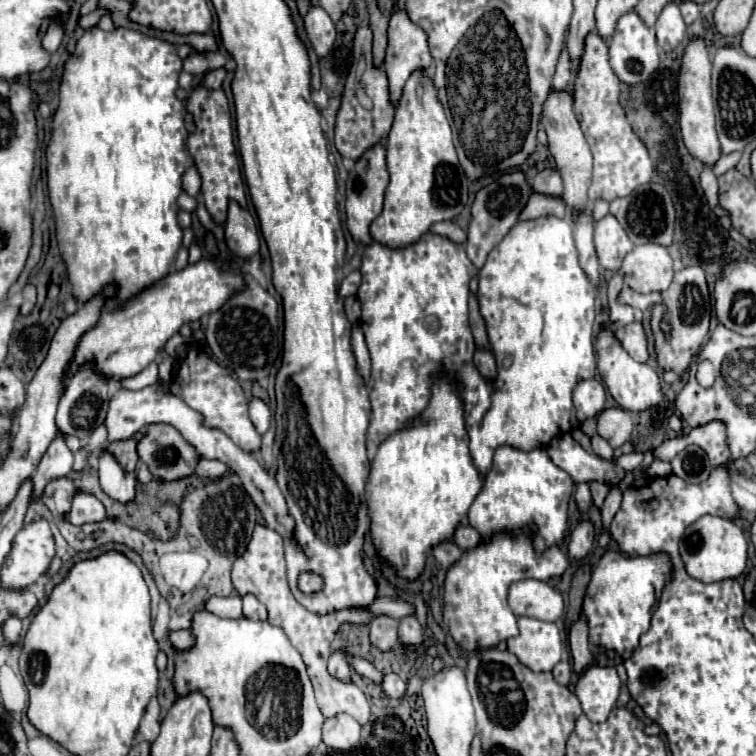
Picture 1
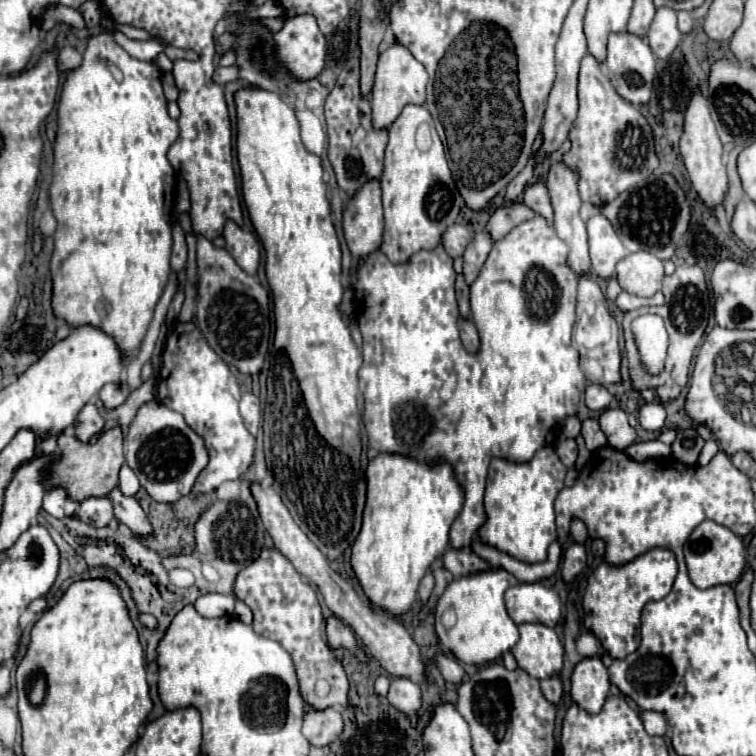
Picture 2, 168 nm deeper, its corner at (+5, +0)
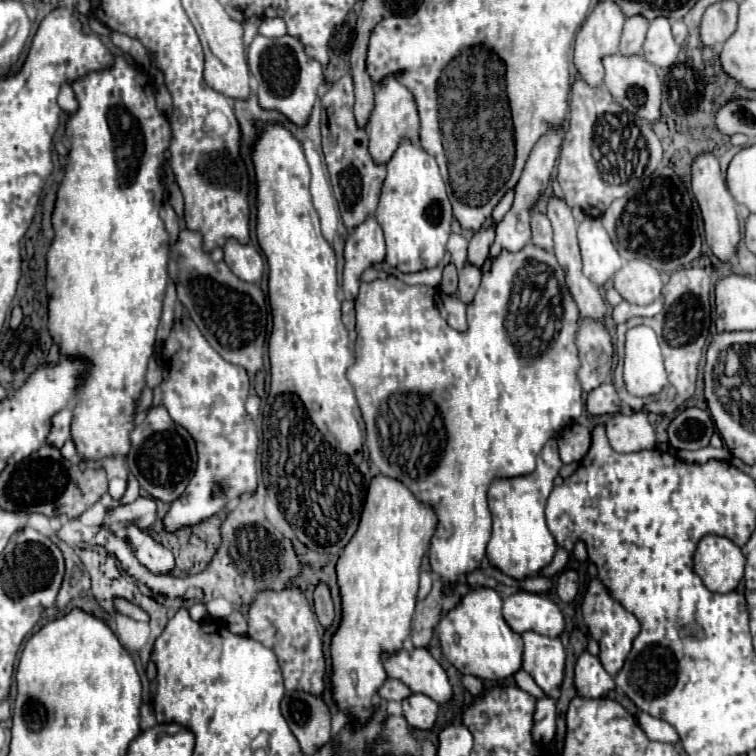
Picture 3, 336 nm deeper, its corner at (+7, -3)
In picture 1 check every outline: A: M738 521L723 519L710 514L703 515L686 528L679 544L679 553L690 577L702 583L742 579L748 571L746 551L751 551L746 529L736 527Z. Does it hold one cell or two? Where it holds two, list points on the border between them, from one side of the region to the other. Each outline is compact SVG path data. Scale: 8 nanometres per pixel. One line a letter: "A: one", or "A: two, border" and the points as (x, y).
A: one

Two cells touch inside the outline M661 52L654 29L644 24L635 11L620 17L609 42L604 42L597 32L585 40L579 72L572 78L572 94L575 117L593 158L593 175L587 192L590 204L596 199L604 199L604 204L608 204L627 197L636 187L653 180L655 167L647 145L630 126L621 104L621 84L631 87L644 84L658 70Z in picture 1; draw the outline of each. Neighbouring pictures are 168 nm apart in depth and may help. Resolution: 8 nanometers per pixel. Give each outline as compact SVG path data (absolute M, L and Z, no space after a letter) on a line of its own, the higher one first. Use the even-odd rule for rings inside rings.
M635 11L620 17L615 33L607 45L610 67L621 84L631 87L644 84L658 70L662 50L657 44L656 34L653 28L644 24Z
M597 32L585 40L579 72L572 78L572 94L575 117L593 158L593 175L587 192L590 204L594 204L596 199L604 199L604 204L608 204L651 182L655 174L653 161L647 145L630 126L625 107L621 104L621 82L609 64L607 42Z

